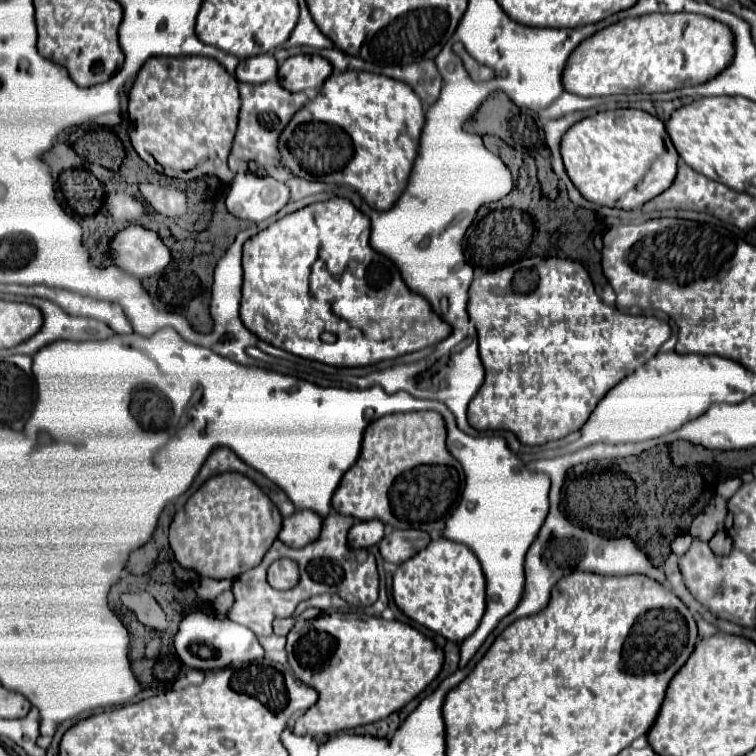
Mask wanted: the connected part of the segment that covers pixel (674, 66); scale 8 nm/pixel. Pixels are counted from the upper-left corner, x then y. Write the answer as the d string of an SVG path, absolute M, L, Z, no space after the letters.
M653 13L623 19L581 43L563 71L563 87L581 97L619 93L665 93L711 81L733 61L733 31L695 13Z

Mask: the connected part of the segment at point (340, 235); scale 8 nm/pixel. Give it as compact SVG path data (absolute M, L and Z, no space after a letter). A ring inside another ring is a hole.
M333 197L329 201L321 201L321 203L313 203L313 205L307 205L291 215L285 215L283 219L275 221L273 225L269 225L267 229L259 231L257 235L253 235L245 245L243 245L243 299L241 299L241 321L245 323L245 327L249 331L253 331L259 339L267 341L269 345L273 347L279 347L279 349L285 349L293 355L299 355L299 357L305 357L305 359L313 359L313 361L321 361L321 363L327 363L327 365L333 365L333 367L365 367L365 365L373 365L373 363L379 363L383 359L395 359L399 355L405 355L405 353L413 353L413 351L419 351L419 349L425 349L425 347L431 347L431 345L437 345L439 341L443 341L445 337L449 337L449 333L453 331L451 325L447 321L443 321L433 309L431 305L427 303L425 297L421 297L419 293L415 291L409 291L409 287L405 285L399 269L391 263L391 259L387 259L385 255L381 253L375 253L371 249L371 243L369 243L369 235L371 235L371 219L361 213L349 199L343 199L343 197ZM323 331L331 331L337 335L337 341L333 345L329 343L323 343L321 341L321 333Z

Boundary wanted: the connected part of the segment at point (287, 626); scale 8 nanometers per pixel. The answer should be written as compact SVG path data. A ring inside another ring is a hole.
M292 617L277 619L273 623L273 633L278 636L287 636L293 625L294 619Z

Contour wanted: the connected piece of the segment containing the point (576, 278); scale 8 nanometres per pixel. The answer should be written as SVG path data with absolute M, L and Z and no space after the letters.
M537 255L475 277L467 311L477 327L485 383L469 403L469 423L477 431L509 429L523 445L543 445L581 429L611 387L655 353L675 351L679 327L667 313L658 310L637 305L617 309L617 295L603 301L595 293L587 269L567 257Z

